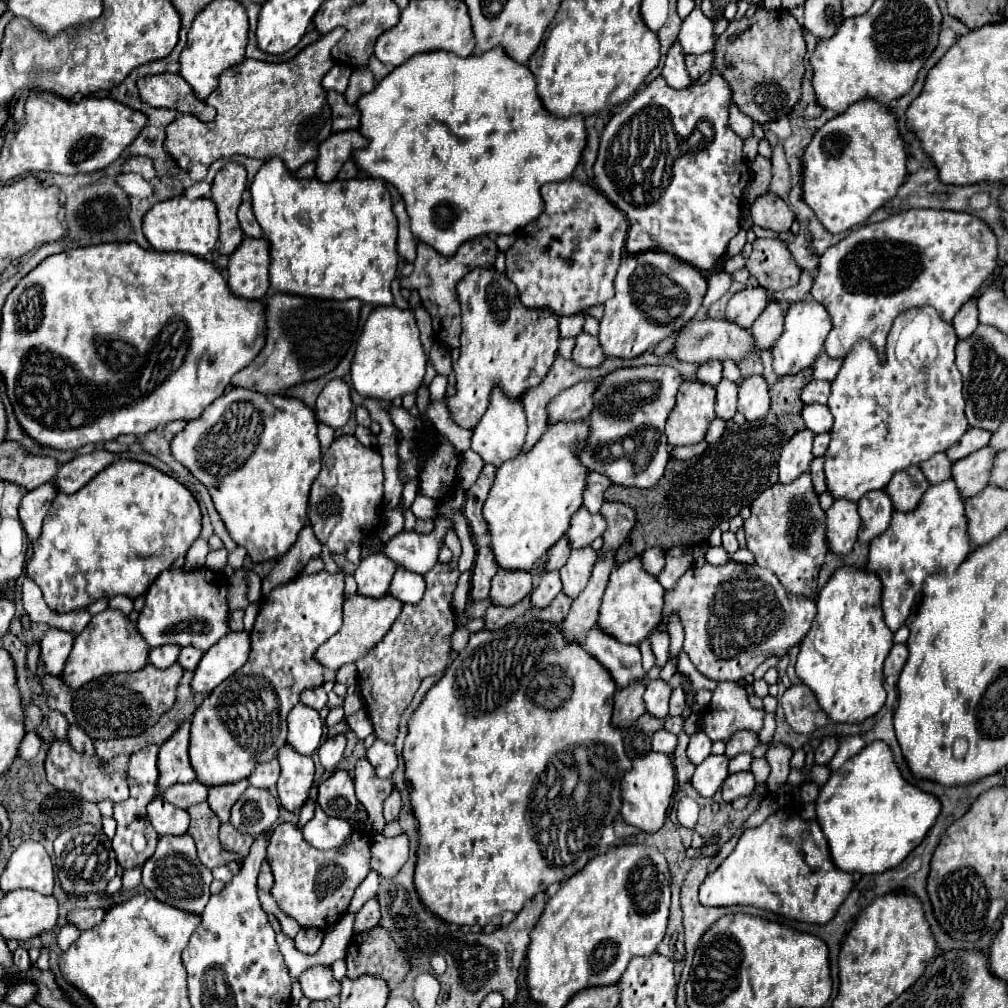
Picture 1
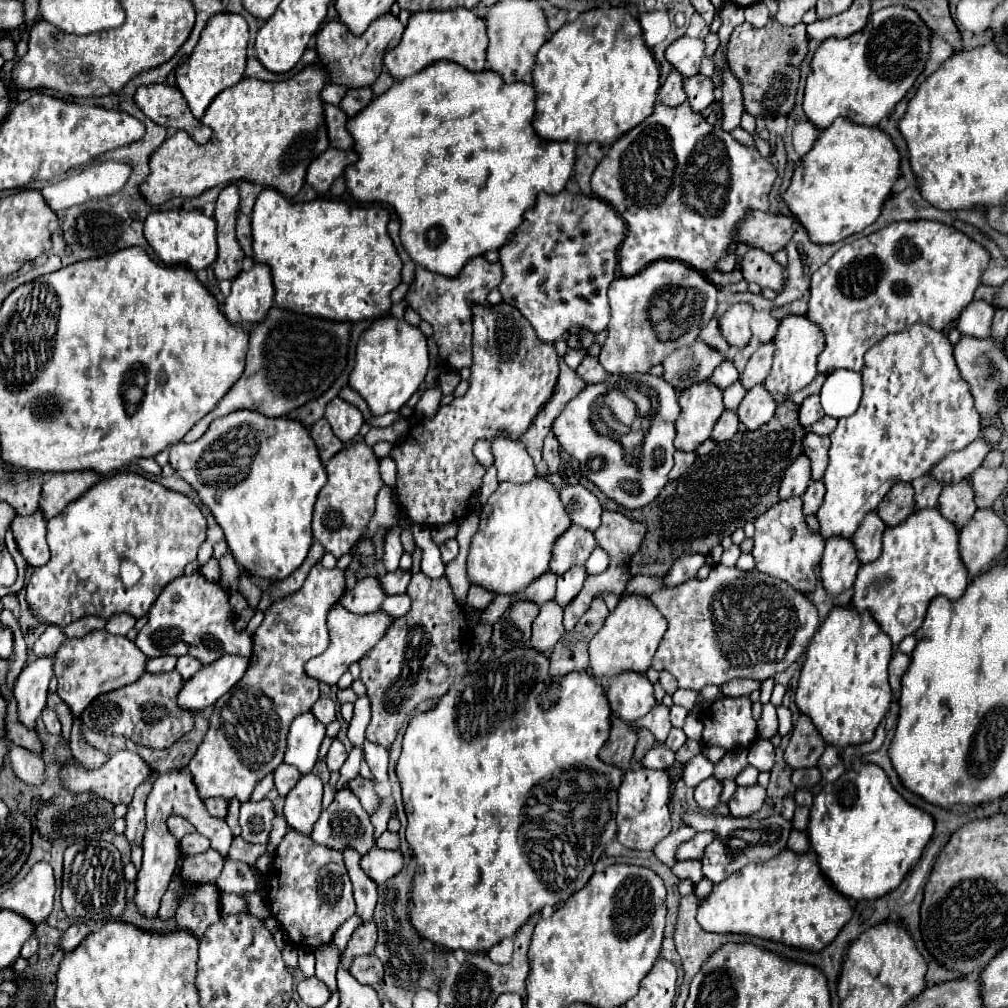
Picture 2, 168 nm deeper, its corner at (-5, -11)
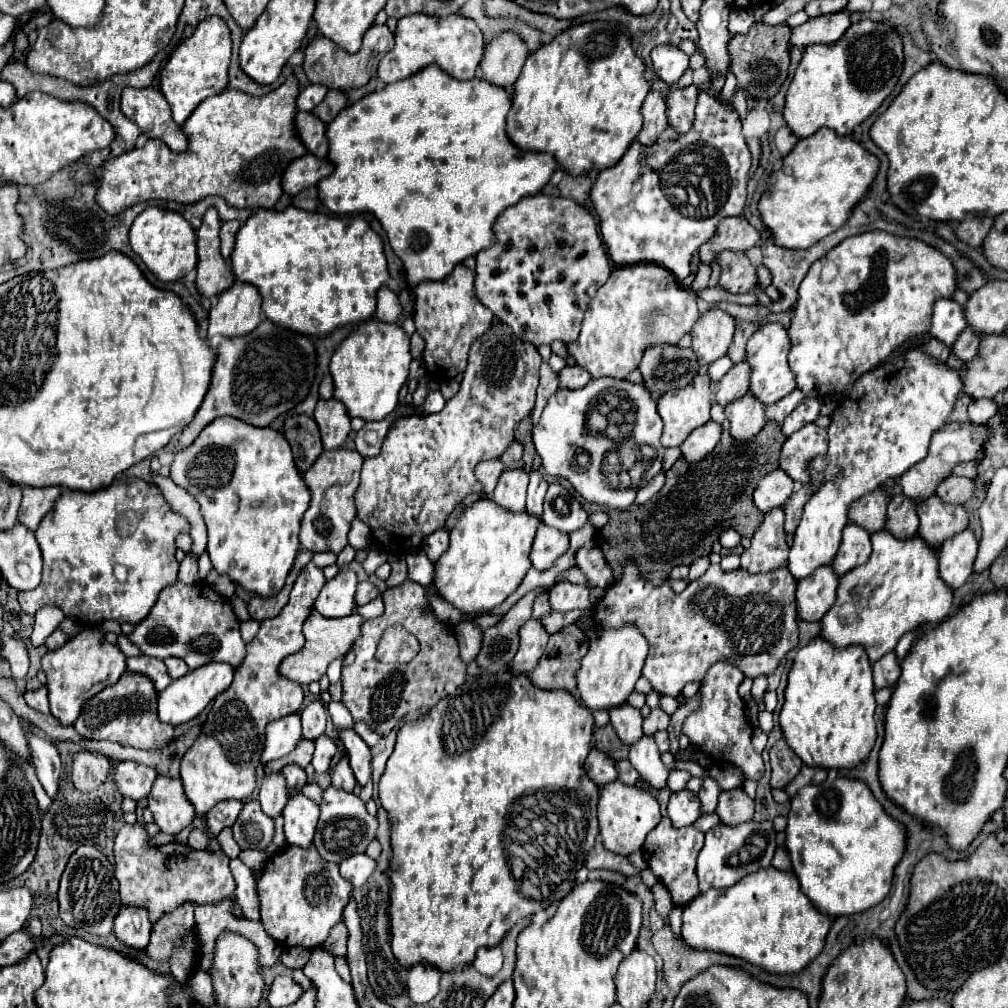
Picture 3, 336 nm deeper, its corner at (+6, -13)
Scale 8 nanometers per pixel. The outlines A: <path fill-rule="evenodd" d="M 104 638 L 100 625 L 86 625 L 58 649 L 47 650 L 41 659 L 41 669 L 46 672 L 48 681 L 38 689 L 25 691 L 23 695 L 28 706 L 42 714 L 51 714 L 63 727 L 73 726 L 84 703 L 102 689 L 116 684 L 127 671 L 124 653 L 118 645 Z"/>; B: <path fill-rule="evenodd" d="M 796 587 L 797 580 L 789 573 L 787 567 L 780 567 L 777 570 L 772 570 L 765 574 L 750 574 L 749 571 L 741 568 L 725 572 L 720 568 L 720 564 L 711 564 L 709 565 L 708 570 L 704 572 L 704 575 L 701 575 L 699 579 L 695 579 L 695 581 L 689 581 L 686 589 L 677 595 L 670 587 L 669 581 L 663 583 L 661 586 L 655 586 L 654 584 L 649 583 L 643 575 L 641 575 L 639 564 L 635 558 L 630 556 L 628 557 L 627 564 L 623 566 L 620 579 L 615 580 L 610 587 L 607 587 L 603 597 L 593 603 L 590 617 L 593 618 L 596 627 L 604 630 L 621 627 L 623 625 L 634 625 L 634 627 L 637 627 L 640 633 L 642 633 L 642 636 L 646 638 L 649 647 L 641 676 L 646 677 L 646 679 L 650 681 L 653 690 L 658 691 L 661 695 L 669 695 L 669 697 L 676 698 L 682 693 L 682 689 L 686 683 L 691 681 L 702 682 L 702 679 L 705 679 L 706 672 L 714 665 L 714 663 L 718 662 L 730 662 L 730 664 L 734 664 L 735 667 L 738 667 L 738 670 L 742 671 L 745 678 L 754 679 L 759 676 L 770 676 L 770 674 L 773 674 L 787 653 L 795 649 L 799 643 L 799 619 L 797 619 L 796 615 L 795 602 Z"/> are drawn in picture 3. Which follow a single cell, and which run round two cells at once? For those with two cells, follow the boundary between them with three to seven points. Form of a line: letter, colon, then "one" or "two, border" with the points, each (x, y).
A: two, border (46, 684), (48, 707), (51, 713)
B: one

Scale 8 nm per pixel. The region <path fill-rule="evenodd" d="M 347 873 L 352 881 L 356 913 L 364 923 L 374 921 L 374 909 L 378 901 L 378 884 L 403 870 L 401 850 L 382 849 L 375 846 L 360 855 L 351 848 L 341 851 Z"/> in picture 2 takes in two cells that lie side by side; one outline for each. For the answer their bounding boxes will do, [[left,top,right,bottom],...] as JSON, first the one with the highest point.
[[361,846,403,884],[341,848,378,923]]

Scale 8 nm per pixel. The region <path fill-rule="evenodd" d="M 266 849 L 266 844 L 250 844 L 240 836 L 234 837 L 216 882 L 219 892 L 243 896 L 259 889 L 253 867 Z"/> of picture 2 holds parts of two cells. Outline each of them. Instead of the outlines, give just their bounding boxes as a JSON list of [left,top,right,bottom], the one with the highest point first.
[[228,836,266,866],[217,858,259,896]]

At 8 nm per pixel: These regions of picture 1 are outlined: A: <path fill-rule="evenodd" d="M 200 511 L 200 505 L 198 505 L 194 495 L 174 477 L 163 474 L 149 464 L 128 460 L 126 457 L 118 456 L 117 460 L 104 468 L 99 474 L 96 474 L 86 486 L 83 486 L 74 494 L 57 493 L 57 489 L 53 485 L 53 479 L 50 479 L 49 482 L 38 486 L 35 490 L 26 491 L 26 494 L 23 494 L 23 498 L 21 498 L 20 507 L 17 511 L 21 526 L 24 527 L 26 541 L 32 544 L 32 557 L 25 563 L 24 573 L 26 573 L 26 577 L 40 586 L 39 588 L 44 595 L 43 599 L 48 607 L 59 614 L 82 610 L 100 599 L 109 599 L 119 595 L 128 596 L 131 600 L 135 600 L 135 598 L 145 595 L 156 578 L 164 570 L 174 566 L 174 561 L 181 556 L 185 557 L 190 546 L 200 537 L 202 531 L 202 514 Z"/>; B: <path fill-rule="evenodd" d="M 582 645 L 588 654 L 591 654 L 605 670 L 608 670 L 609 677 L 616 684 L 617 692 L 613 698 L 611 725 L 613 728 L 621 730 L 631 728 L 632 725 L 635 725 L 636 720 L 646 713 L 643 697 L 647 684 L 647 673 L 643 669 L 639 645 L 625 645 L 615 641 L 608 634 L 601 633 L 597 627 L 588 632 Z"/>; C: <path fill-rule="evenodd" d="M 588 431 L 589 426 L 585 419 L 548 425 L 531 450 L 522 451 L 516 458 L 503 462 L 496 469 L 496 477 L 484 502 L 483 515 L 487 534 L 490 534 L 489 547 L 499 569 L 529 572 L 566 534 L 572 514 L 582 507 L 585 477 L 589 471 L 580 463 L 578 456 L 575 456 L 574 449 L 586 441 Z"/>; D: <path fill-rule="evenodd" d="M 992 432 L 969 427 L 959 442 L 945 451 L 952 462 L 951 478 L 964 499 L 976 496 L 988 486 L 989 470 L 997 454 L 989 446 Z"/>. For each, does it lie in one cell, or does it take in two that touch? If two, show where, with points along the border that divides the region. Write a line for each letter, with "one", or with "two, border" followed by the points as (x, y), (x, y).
A: two, border (57, 493), (47, 509), (42, 522), (41, 534), (32, 544)
B: two, border (645, 680), (634, 681), (617, 691)
C: one
D: two, border (988, 445), (970, 453), (952, 463)

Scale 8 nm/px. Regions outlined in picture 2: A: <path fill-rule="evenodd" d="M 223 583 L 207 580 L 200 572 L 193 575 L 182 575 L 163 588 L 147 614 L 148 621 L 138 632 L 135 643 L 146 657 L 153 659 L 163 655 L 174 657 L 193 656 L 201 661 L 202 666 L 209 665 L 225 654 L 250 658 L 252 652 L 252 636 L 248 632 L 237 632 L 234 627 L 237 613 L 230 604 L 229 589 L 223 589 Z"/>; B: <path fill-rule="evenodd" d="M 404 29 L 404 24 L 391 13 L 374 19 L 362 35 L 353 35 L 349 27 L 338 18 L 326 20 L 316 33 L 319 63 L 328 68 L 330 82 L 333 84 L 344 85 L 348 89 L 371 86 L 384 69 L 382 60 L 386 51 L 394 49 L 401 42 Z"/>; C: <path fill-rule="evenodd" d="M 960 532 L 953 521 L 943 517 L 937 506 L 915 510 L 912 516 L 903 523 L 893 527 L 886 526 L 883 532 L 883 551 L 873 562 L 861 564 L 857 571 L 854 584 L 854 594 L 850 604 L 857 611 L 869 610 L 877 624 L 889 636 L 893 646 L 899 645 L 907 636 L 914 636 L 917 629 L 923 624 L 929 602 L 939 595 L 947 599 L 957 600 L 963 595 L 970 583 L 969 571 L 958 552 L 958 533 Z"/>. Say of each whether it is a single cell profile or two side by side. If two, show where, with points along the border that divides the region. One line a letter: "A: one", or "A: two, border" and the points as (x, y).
A: one
B: one
C: one

